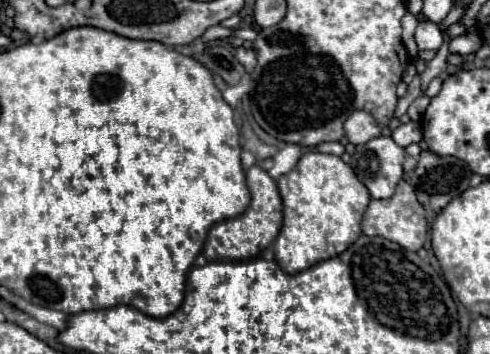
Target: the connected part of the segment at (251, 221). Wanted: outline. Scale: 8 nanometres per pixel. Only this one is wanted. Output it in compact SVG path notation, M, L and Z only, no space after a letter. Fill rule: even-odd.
M252 166L246 170L246 182L252 194L250 206L246 208L244 214L236 218L222 220L214 224L208 232L206 244L204 244L204 256L208 260L252 260L262 254L266 246L274 242L274 238L280 232L282 226L282 198L278 192L276 182L268 176L266 170Z

